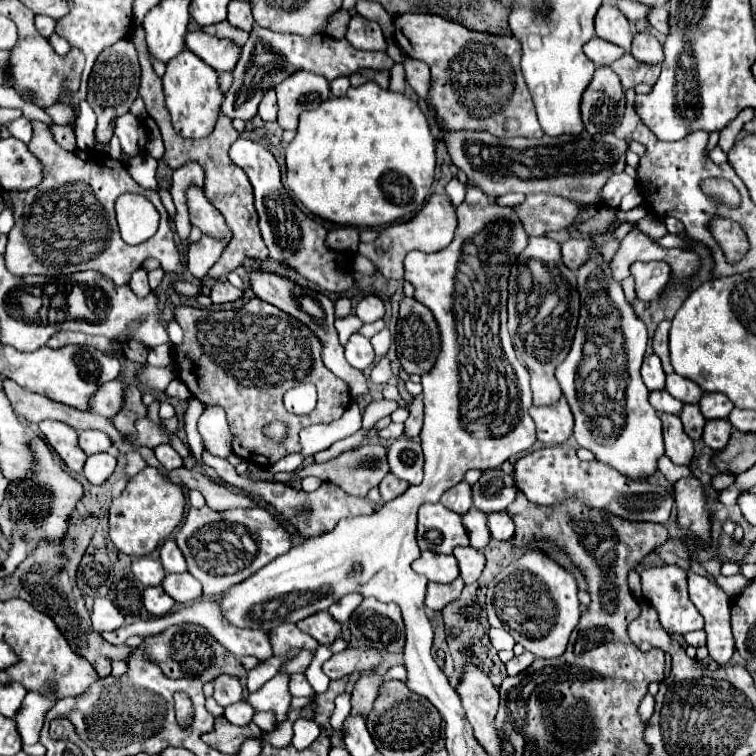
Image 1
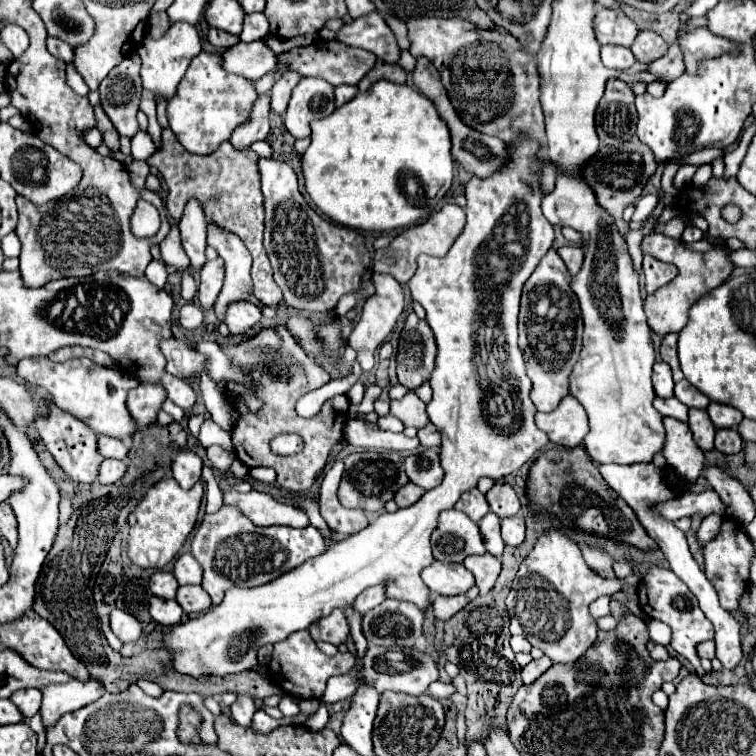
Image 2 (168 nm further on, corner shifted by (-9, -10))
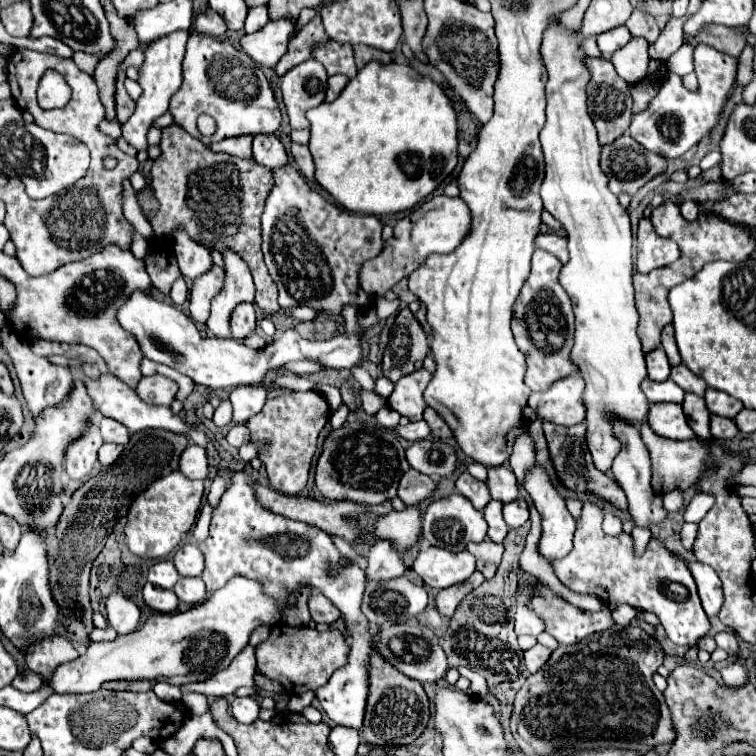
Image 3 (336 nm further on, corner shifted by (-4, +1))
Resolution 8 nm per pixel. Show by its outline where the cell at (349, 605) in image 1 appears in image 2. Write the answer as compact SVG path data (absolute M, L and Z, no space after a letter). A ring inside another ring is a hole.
M381 585L369 587L369 589L365 589L365 591L355 599L353 609L355 609L359 615L365 615L369 609L377 607L379 603L383 603L383 599L385 599L385 589L383 589Z

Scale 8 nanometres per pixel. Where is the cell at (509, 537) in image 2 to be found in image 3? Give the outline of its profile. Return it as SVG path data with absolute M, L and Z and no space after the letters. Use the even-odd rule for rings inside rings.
M518 498L510 504L504 504L504 520L510 528L520 528L530 518L530 508L524 498Z

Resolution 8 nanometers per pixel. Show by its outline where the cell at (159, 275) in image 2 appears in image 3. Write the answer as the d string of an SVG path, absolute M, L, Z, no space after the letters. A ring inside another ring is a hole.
M134 232L134 236L132 236L132 248L130 248L130 250L134 252L134 256L136 256L136 258L144 260L144 258L146 258L146 254L150 252L150 244L148 244L148 240L144 240L144 236L142 236L142 234Z

